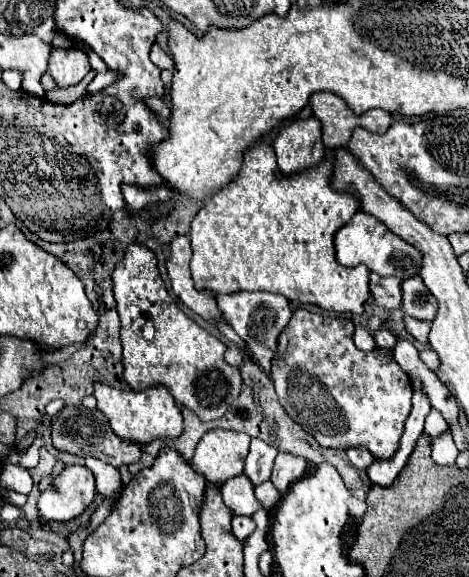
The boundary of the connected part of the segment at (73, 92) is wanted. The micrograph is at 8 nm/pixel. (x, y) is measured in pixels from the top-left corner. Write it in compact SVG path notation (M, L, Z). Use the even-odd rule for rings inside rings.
M93 69L84 77L84 79L75 86L68 88L58 88L46 91L46 98L56 104L71 104L85 94L88 84L96 76L97 72Z

